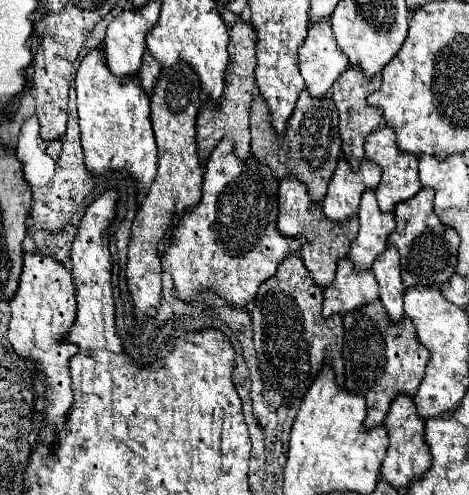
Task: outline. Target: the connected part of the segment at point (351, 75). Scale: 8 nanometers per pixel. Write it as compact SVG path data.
M347 68L343 72L343 76L339 76L339 80L333 84L333 100L339 112L339 132L341 132L341 140L343 140L343 154L347 156L349 164L353 170L359 168L361 160L363 160L363 144L365 138L383 122L383 112L379 112L379 108L373 108L367 104L367 94L379 90L381 86L381 76L373 76L371 80L367 80L367 76L363 76L363 72L359 72L359 68Z

